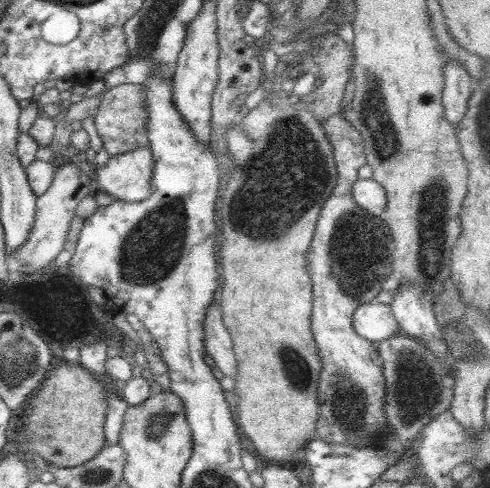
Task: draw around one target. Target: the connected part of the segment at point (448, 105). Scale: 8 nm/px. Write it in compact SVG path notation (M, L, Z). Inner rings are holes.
M458 60L448 62L443 68L445 87L443 90L443 105L445 119L459 131L460 121L467 109L467 100L472 92L470 74Z

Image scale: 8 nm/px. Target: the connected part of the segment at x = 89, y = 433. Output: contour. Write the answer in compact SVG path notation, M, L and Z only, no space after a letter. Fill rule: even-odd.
M63 363L54 365L46 374L42 389L32 397L29 406L32 412L25 421L22 439L26 450L36 452L39 458L48 464L60 468L71 468L82 465L94 458L104 449L105 421L108 411L107 384L98 380L92 372L81 364Z

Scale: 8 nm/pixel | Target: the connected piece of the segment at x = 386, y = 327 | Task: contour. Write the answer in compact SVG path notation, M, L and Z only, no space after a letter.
M378 302L362 303L354 311L352 326L362 338L374 342L386 340L400 333L391 308Z

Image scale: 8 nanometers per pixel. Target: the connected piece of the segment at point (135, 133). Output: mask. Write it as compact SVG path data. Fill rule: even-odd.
M119 84L106 89L101 96L98 112L93 116L97 132L110 156L130 152L131 150L148 147L145 122L148 118L147 104L145 104L145 85Z

